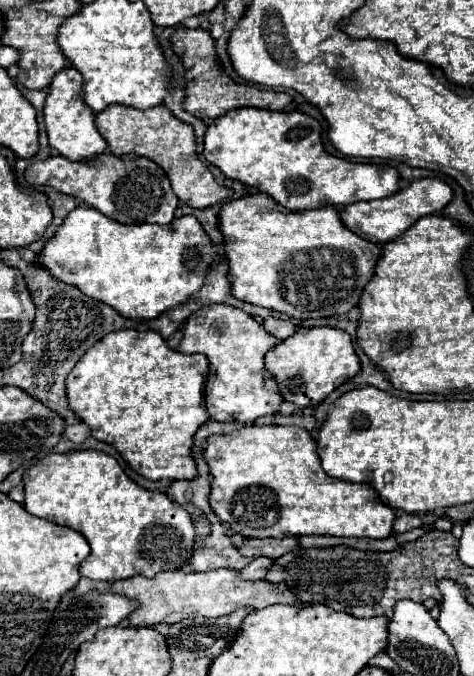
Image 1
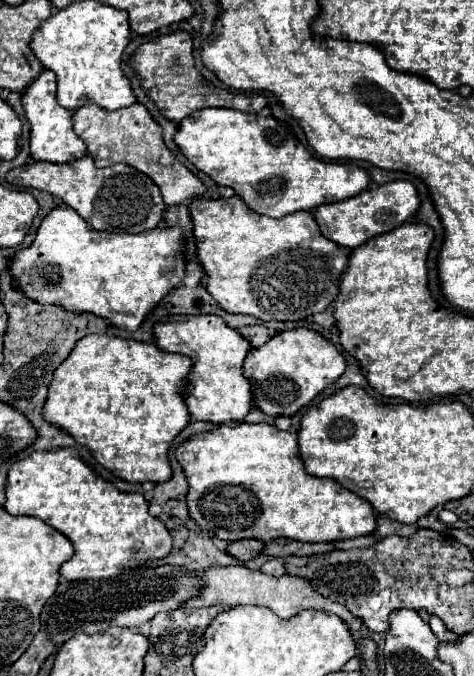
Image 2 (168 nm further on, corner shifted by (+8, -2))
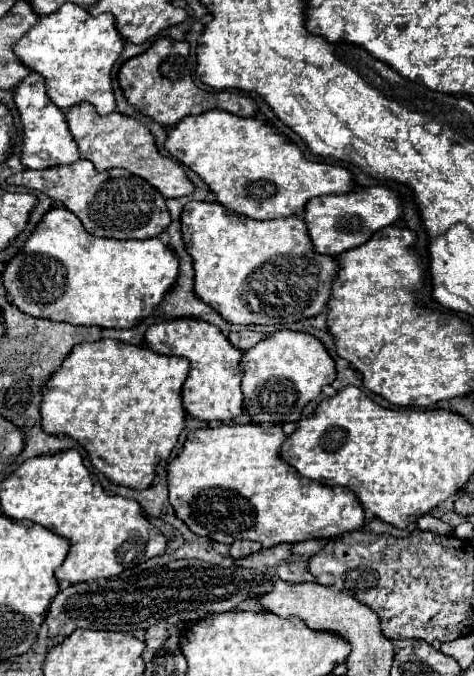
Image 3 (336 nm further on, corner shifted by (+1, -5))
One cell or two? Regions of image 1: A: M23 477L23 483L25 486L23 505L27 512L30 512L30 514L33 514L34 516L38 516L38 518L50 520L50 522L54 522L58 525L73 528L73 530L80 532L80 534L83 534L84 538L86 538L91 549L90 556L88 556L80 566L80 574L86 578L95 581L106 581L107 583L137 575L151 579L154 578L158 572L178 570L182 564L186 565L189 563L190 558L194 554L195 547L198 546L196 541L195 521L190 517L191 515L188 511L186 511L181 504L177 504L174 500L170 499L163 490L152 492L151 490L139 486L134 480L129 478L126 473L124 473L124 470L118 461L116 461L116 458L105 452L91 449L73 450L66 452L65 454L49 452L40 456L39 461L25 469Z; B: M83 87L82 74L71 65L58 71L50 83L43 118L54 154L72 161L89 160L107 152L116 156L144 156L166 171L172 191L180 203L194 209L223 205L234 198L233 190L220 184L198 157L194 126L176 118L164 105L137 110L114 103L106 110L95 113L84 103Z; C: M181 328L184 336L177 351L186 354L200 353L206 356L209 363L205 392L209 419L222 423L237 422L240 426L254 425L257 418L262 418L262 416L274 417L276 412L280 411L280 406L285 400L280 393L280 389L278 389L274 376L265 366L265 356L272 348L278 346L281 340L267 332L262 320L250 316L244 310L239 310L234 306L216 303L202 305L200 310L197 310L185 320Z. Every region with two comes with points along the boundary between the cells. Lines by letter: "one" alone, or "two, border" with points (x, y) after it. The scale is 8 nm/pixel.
A: one
B: two, border (96, 113), (95, 125), (107, 144), (108, 151)
C: one

